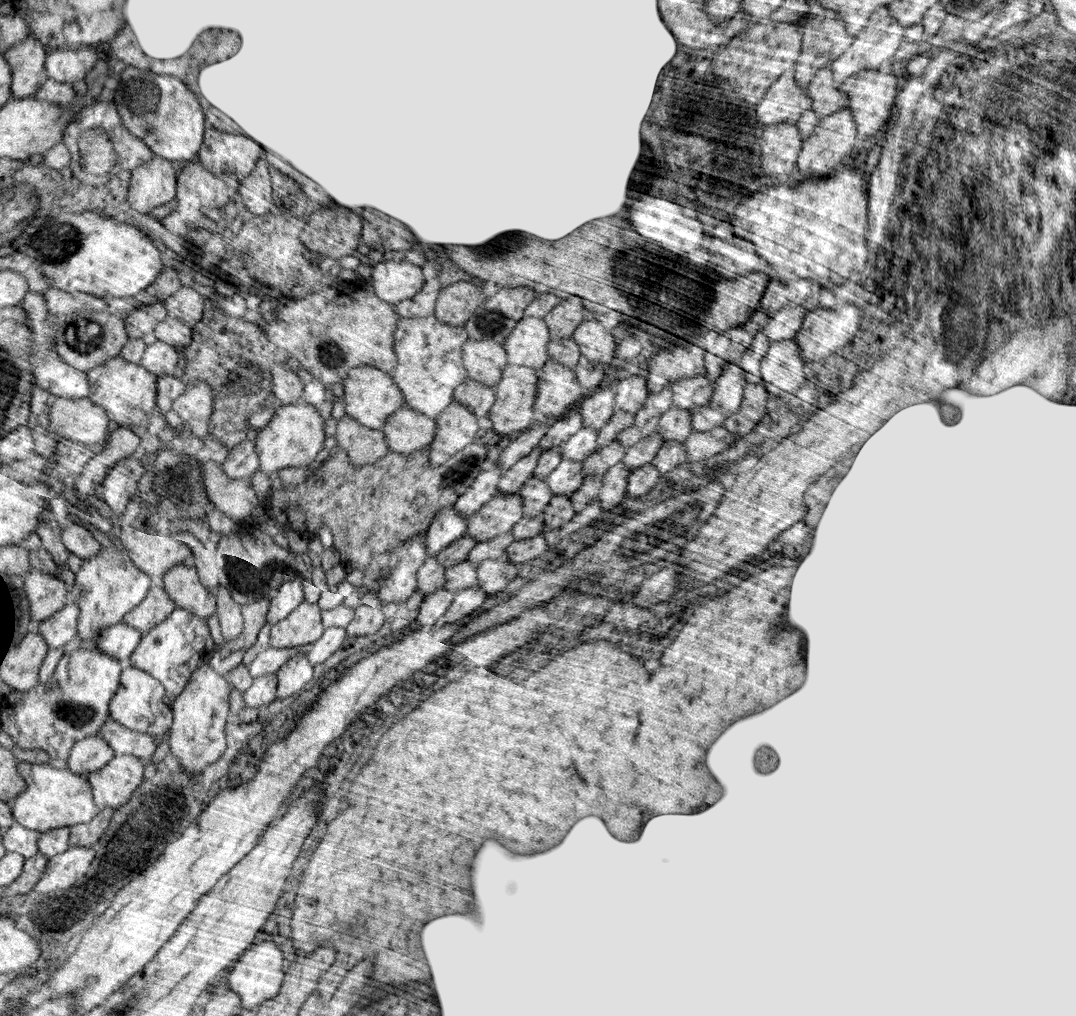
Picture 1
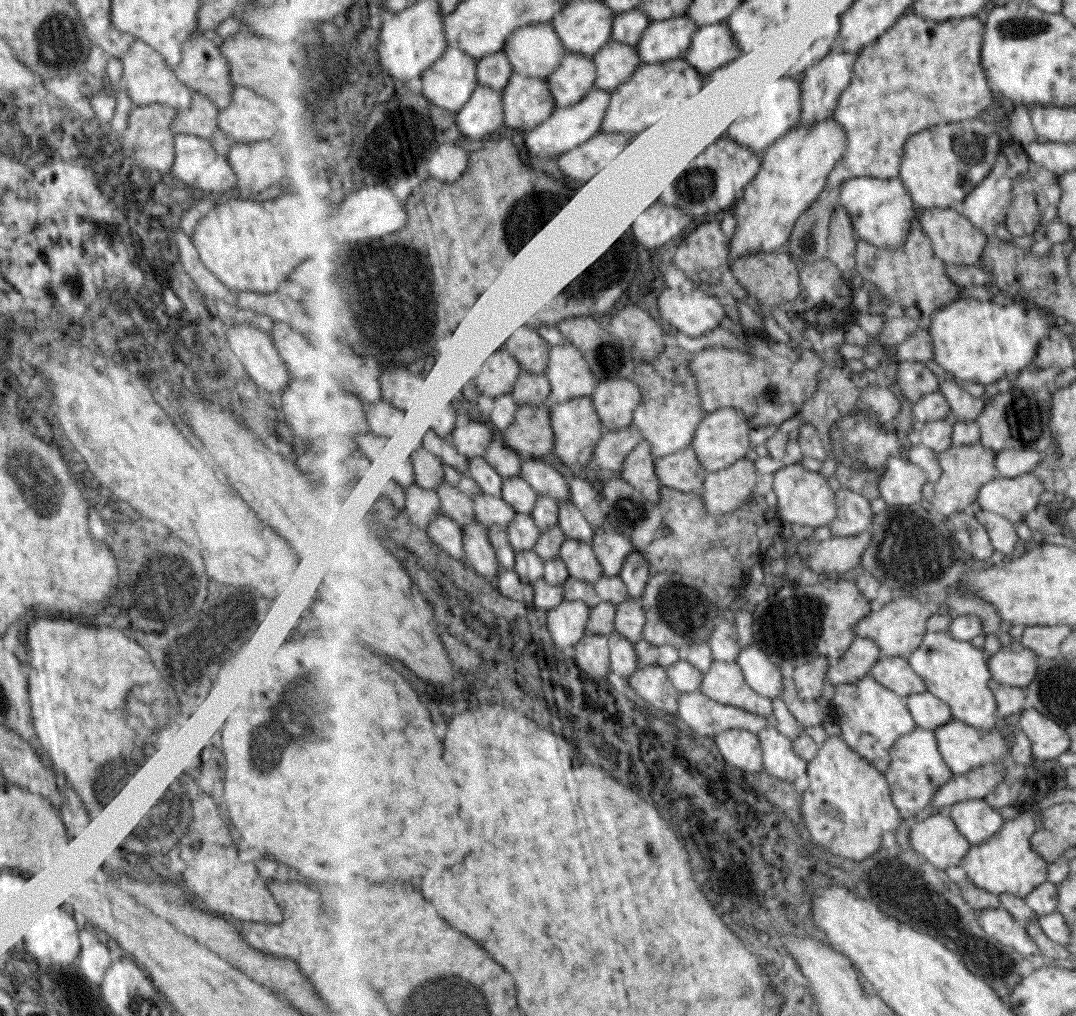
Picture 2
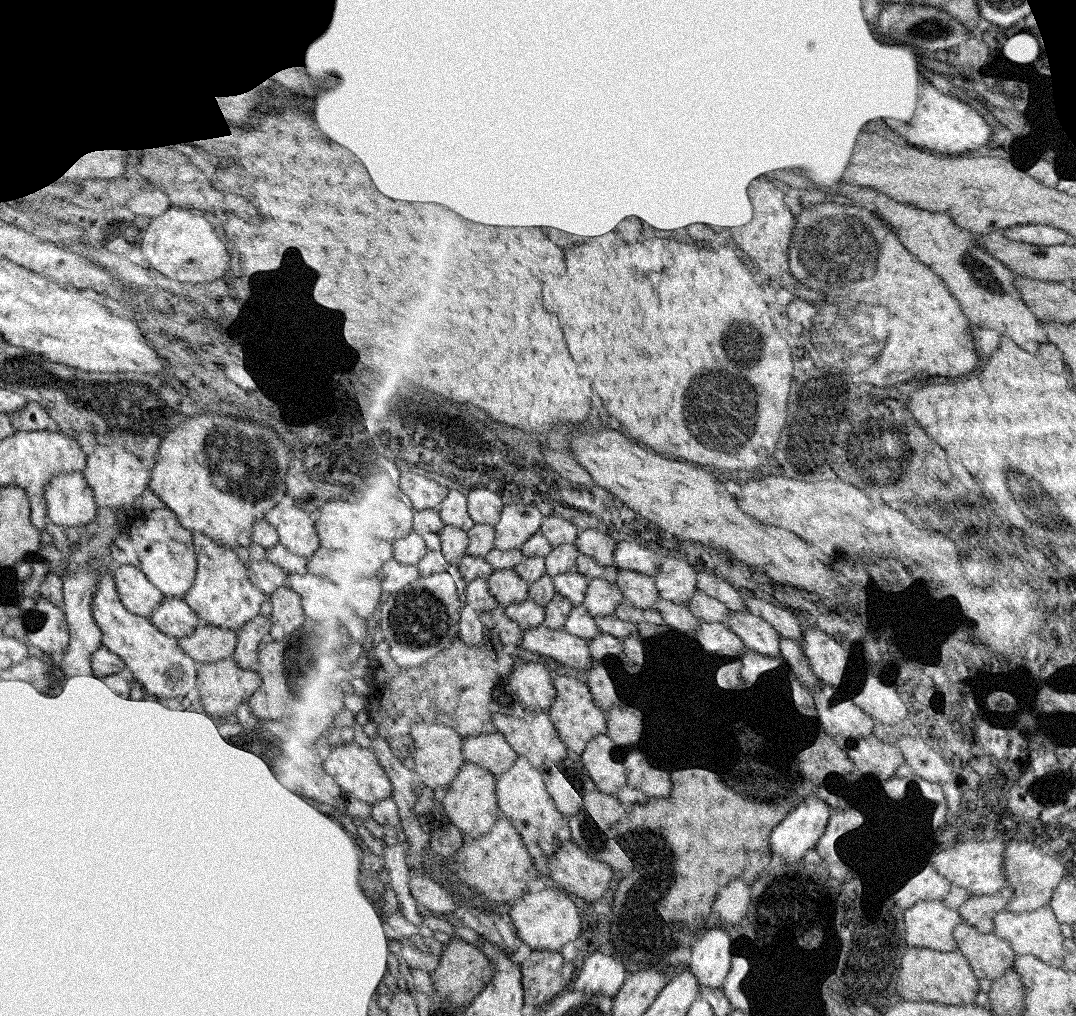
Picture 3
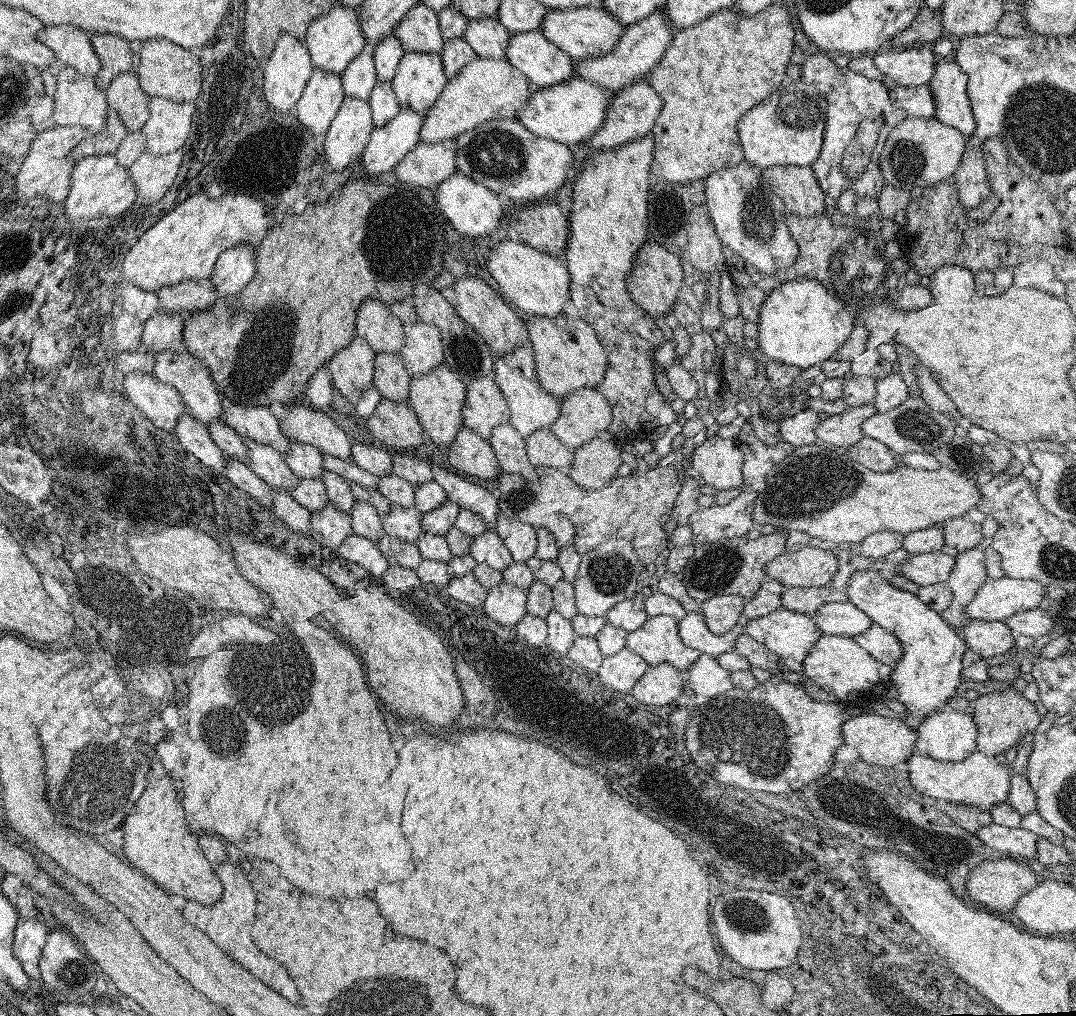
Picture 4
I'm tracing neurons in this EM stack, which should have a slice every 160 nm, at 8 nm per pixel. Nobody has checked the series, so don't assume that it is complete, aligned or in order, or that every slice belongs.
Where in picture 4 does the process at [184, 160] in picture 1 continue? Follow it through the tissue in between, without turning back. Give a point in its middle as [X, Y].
[766, 142]

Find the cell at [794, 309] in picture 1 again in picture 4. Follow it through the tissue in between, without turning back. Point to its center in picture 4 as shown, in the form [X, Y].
[192, 377]

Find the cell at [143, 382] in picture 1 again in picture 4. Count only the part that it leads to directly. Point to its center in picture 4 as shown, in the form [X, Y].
[844, 430]

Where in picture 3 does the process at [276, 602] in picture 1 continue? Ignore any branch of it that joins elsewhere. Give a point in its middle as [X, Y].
[321, 601]

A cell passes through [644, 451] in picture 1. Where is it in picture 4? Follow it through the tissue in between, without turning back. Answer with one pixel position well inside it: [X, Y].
[367, 521]

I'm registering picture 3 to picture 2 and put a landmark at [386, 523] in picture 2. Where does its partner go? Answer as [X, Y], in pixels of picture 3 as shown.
[718, 573]

